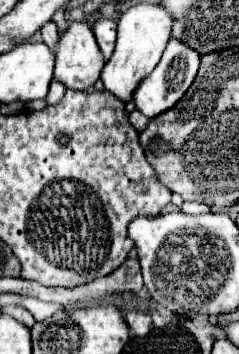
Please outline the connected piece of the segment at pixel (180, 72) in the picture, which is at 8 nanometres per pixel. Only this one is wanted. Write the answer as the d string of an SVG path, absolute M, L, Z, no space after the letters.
M171 39L167 43L167 49L165 49L161 61L153 69L153 73L149 77L145 77L145 81L141 81L141 85L137 85L137 89L133 93L135 107L149 119L171 109L185 95L189 85L193 83L197 69L199 69L199 55L195 53L195 49L189 49L189 45L185 45L183 41Z

